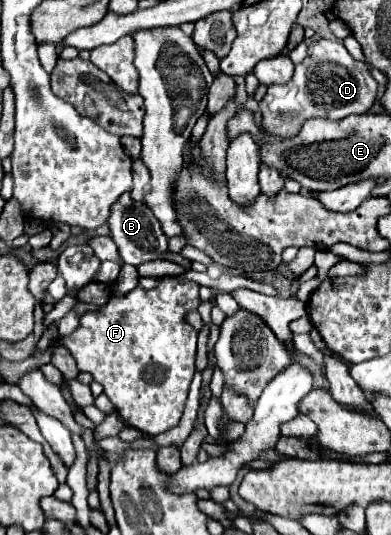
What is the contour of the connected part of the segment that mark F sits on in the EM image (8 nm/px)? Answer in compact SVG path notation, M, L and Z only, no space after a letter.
M163 278L157 288L143 290L137 286L127 296L111 296L99 312L85 312L79 326L69 336L59 336L57 346L65 346L77 362L81 372L89 372L95 382L103 386L103 392L113 402L125 424L157 436L175 428L183 416L189 384L195 374L197 330L189 326L183 316L199 306L199 286L195 282L179 282L177 278Z

